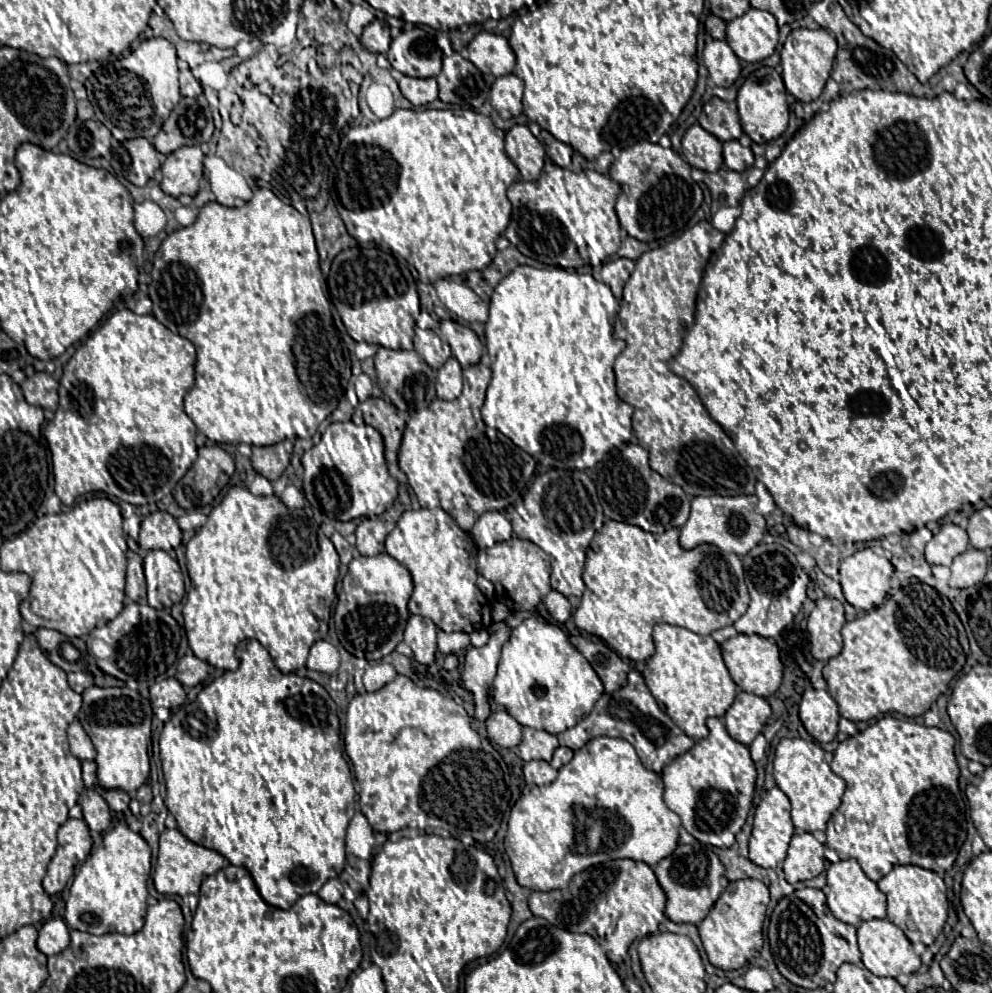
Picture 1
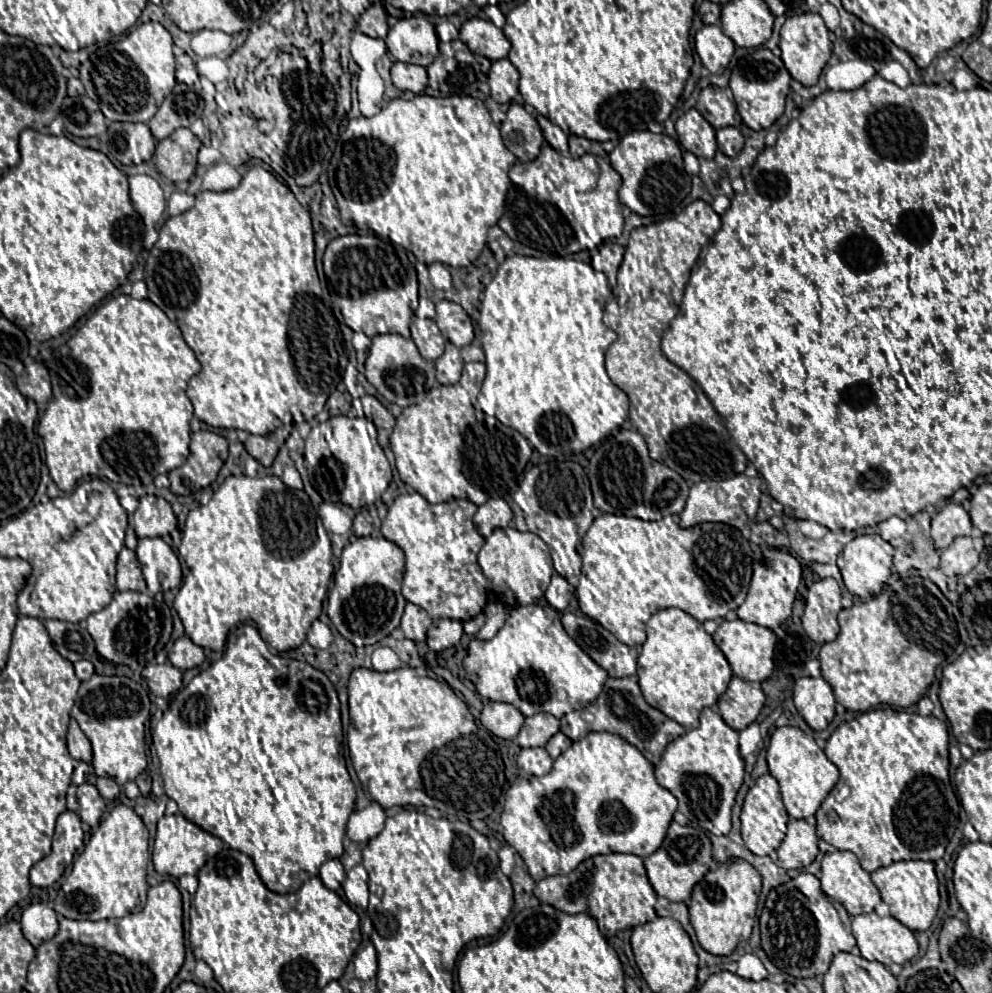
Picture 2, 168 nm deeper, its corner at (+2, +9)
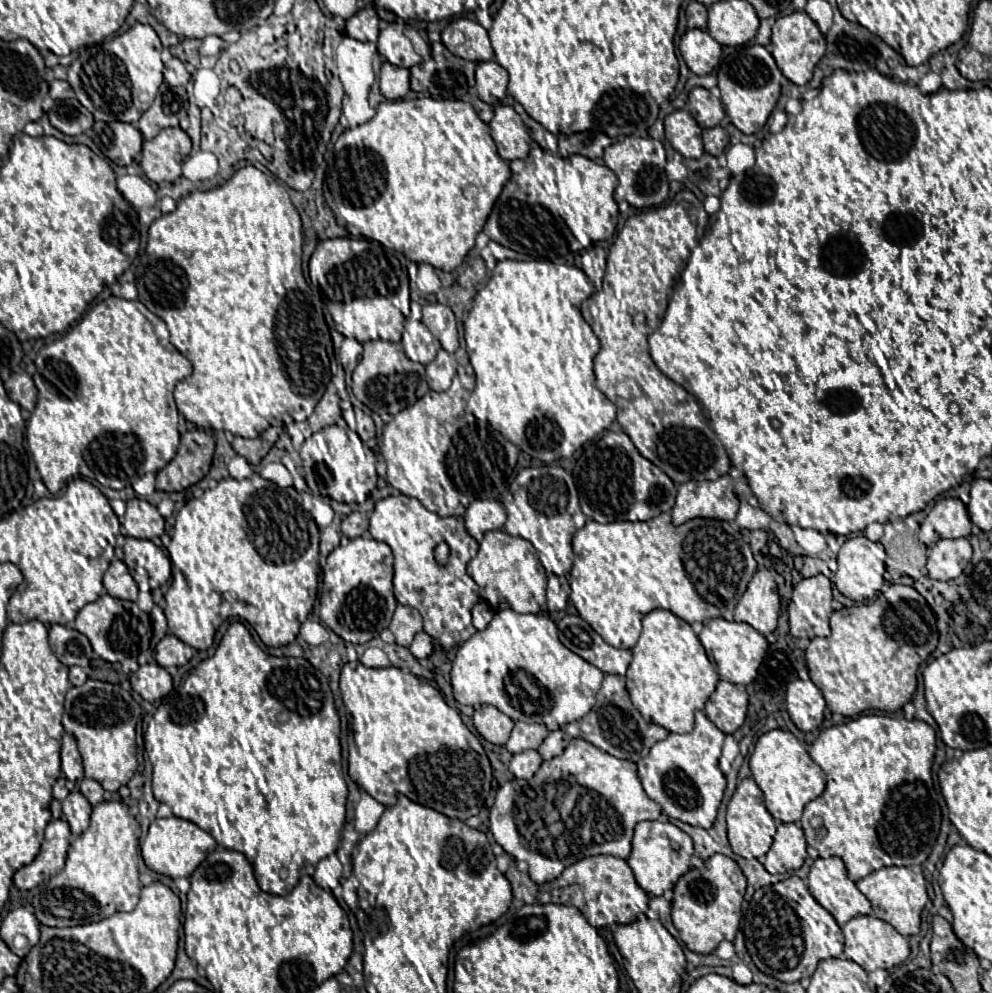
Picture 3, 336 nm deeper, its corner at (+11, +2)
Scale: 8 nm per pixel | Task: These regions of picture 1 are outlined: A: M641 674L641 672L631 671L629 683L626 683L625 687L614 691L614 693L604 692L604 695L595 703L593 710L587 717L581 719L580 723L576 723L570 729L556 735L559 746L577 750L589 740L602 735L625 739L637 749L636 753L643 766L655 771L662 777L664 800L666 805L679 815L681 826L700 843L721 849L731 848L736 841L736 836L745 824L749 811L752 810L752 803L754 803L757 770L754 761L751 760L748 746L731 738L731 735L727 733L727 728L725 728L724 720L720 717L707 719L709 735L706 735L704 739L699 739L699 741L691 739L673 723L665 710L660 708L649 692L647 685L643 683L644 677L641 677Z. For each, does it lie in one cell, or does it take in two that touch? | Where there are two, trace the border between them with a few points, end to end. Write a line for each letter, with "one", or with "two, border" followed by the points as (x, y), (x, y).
A: two, border (695, 741), (687, 750), (670, 760), (662, 768), (660, 774)

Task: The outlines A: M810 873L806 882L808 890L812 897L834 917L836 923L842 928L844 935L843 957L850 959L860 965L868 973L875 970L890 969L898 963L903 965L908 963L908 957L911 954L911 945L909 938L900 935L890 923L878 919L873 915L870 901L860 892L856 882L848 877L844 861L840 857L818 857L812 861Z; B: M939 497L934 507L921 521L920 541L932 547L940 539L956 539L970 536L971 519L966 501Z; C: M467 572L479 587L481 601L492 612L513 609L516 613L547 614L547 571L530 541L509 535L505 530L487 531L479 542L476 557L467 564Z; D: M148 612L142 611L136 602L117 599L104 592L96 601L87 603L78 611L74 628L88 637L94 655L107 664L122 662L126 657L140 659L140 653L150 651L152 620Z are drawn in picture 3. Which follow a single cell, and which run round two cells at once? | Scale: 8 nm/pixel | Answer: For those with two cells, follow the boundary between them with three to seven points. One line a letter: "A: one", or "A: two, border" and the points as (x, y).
A: two, border (872, 914), (853, 916), (840, 927)
B: one
C: one
D: one

